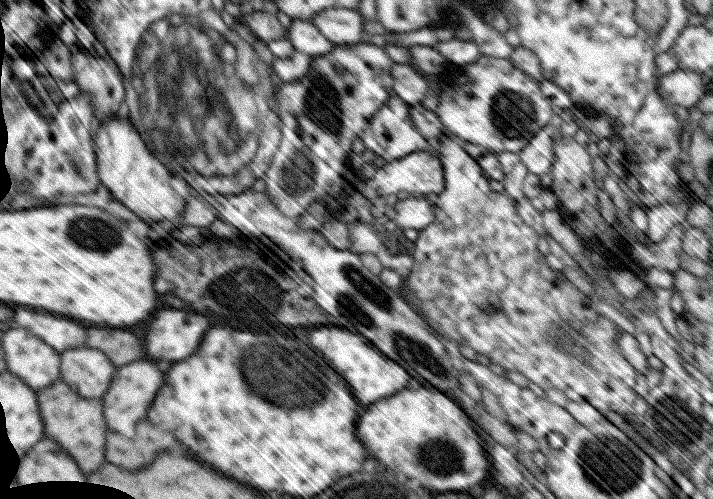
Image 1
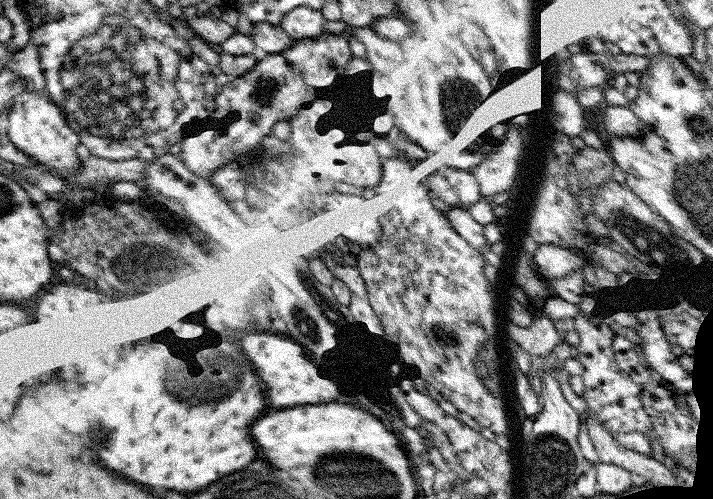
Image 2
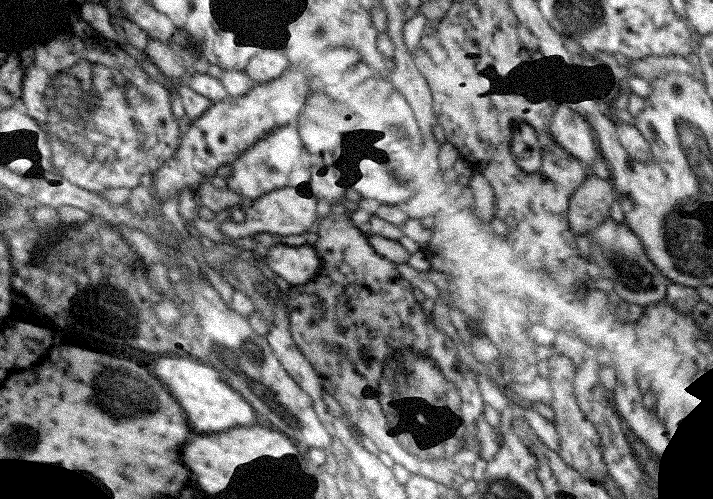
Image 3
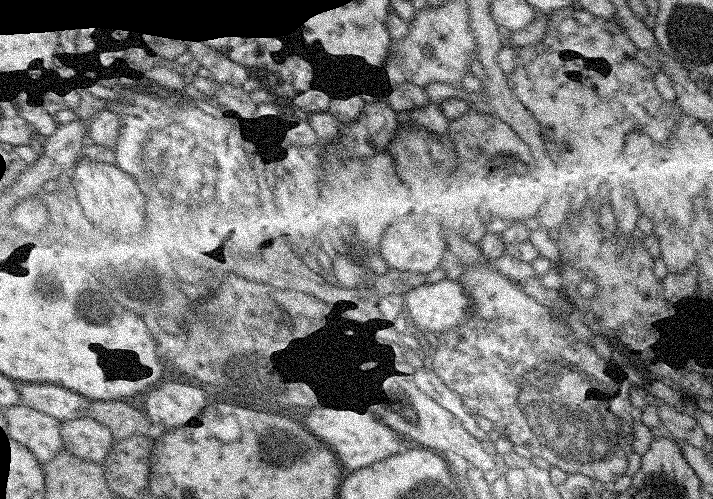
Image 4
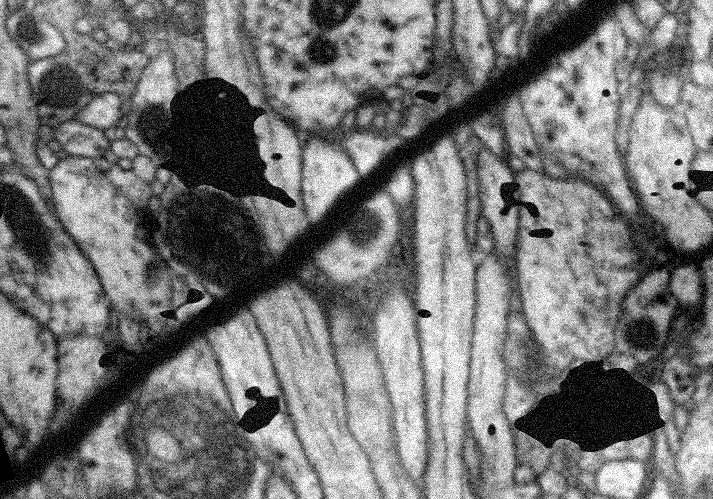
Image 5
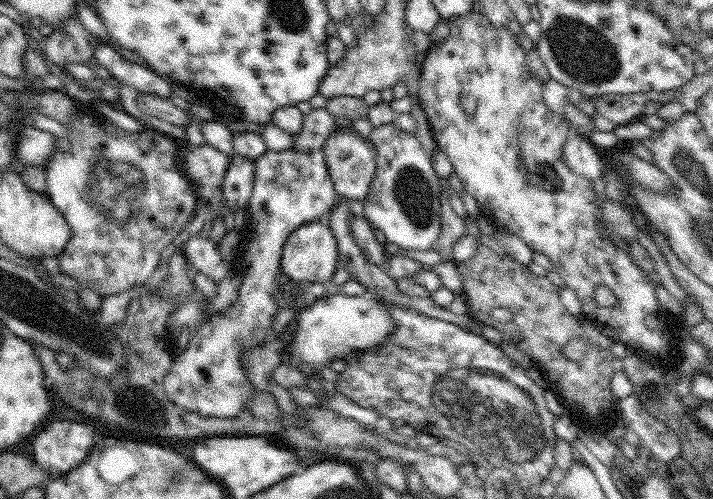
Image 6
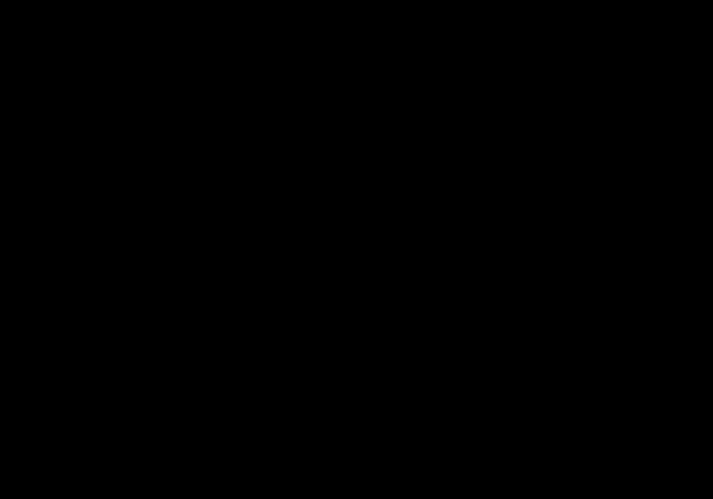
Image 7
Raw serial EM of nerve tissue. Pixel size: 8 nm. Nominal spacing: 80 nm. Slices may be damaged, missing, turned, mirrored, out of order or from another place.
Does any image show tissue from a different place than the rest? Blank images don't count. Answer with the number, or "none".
5

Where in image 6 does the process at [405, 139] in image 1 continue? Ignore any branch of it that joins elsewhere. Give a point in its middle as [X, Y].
[288, 188]

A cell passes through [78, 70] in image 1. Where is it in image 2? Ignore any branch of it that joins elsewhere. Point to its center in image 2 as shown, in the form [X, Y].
[26, 63]

